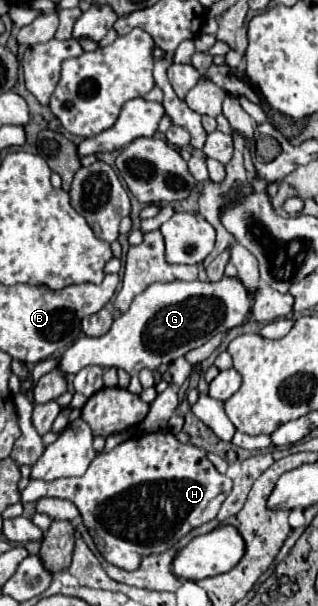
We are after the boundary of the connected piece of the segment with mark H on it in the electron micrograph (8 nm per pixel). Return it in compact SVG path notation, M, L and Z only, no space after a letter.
M149 432L121 442L107 454L99 454L79 478L57 478L53 482L31 480L21 492L21 500L23 504L37 502L47 496L71 500L77 506L89 534L99 538L105 546L101 556L121 570L137 570L141 558L169 550L193 528L213 520L223 500L229 496L233 482L225 474L217 472L205 454L207 452L197 446L181 444L171 432Z

